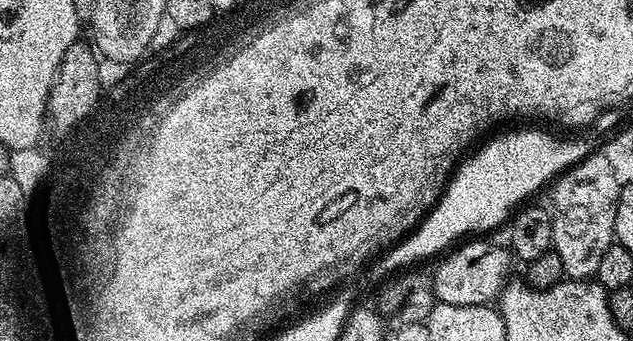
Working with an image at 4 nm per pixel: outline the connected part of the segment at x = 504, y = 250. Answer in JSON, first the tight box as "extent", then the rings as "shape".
{"extent":[433,237,512,307],"shape":[[[478,237],[473,241],[466,241],[455,246],[441,260],[443,263],[435,270],[433,269],[434,298],[437,302],[448,305],[485,307],[493,304],[501,296],[502,290],[506,288],[507,282],[511,278],[512,252],[509,246],[502,244],[501,247],[498,243],[485,243],[482,239],[485,238]]]}

